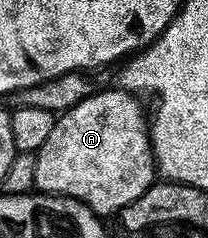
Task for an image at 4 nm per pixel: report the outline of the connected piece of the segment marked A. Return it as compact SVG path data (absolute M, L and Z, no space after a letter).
M98 89L87 100L79 100L70 110L56 115L51 133L43 148L36 150L33 185L40 193L58 194L61 198L77 198L92 208L98 216L116 216L127 204L139 200L143 192L155 182L153 147L149 144L147 110L141 107L142 99L128 90Z

